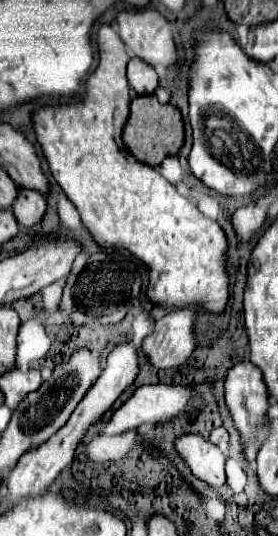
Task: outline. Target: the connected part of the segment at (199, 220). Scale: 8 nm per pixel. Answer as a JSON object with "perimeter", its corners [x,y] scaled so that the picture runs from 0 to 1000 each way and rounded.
{"perimeter":[[[360,47],[353,54],[353,95],[353,125],[317,144],[309,170],[288,188],[245,196],[144,196],[115,215],[115,237],[187,319],[187,330],[209,338],[237,368],[266,379],[295,405],[295,416],[317,424],[360,461],[460,465],[540,498],[532,558],[554,569],[669,573],[676,565],[712,565],[734,569],[748,580],[799,580],[820,562],[813,438],[777,412],[748,409],[705,382],[647,364],[633,349],[568,323],[568,315],[504,304],[453,282],[432,252],[460,222],[460,203],[475,188],[453,151],[453,121],[468,106],[417,54],[396,47]]]}

